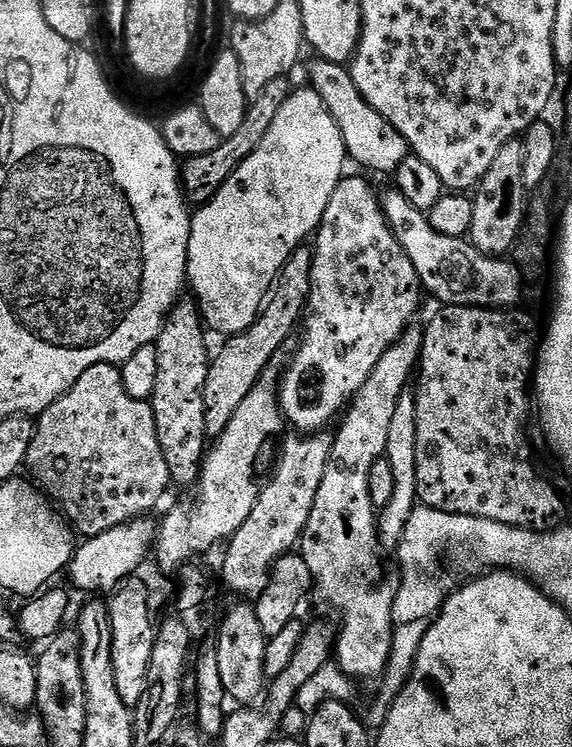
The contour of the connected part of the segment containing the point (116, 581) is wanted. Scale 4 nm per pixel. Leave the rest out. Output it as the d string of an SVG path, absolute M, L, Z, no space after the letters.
M141 518L131 520L122 526L114 526L114 530L106 530L97 536L89 536L83 541L84 545L77 547L72 554L72 563L66 569L66 576L72 579L72 584L80 592L92 592L88 594L111 593L120 587L121 580L127 580L129 576L139 573L144 559L149 559L154 548L154 541L158 531L151 519Z

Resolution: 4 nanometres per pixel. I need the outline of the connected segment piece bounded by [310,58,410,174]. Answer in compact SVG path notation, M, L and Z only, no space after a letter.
M319 58L313 61L310 86L320 95L322 102L326 102L326 110L330 110L330 118L334 118L342 134L345 153L372 172L394 174L402 163L402 158L410 154L406 138L402 138L402 134L398 134L398 130L394 130L394 126L390 126L390 122L382 118L382 114L374 111L366 98L362 98L358 86L354 86L351 71L345 65Z

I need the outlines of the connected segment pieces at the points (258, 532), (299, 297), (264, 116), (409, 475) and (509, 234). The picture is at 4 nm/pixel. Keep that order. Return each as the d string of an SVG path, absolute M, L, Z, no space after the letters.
M325 430L315 434L291 434L284 440L280 448L280 457L276 460L276 469L272 472L272 481L260 489L260 497L254 502L254 510L250 510L250 518L242 522L242 526L227 541L228 549L224 552L224 584L240 598L255 598L264 591L268 584L268 575L272 572L281 556L289 555L299 545L300 536L304 532L306 522L310 518L310 510L314 506L314 498L318 494L318 486L322 486L322 474L326 474L326 462L330 458L333 433Z
M301 246L296 248L294 254L290 254L286 266L282 266L282 270L274 278L274 282L262 302L260 313L256 315L252 325L239 332L237 336L227 337L223 341L224 345L217 352L215 349L214 355L210 360L209 374L206 375L204 389L201 390L202 402L205 403L205 434L208 438L220 436L222 430L226 430L226 426L230 426L230 418L234 418L234 410L238 410L238 406L242 406L242 398L246 398L246 394L250 394L250 390L254 390L254 386L258 382L260 375L266 370L270 358L274 358L274 354L282 351L285 347L283 344L291 338L292 331L295 328L297 331L304 315L304 306L308 303L312 254L313 249L311 247Z
M287 79L266 82L266 90L262 90L262 94L258 94L258 98L249 103L246 118L242 126L238 126L238 134L221 139L218 150L210 150L210 154L189 156L183 161L180 168L180 186L189 205L199 206L212 200L214 194L218 194L220 187L230 178L230 174L234 174L236 167L260 145L278 110L282 110L282 102L286 102L286 98L294 91L293 85L288 83Z
M405 390L398 398L398 406L394 409L394 418L390 421L390 434L386 437L386 457L394 474L394 494L390 502L378 512L378 537L380 547L385 553L395 553L400 544L402 530L410 520L410 514L418 506L416 499L416 447L418 446L418 412L416 398L411 391Z
M519 139L510 141L502 146L502 150L498 150L498 158L494 158L490 170L486 170L486 174L476 185L471 202L474 218L470 218L467 239L482 254L507 257L520 239L526 211L526 189L522 182L522 146Z

